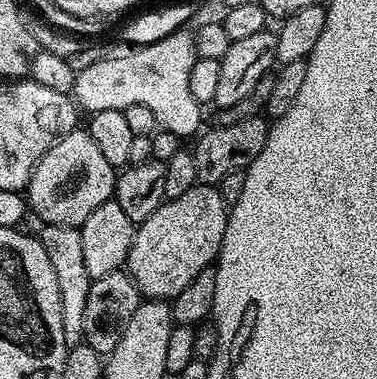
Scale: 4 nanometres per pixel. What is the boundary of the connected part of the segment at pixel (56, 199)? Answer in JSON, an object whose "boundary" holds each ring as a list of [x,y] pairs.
{"boundary":[[[87,129],[71,130],[65,138],[59,138],[44,153],[42,160],[38,160],[38,164],[30,176],[26,197],[31,213],[37,214],[41,218],[39,221],[49,226],[75,226],[79,228],[86,220],[86,216],[90,216],[90,212],[94,212],[94,208],[98,208],[98,204],[109,201],[115,195],[117,173],[117,167],[111,166],[102,157],[102,151],[98,148],[98,144],[94,144]]]}

